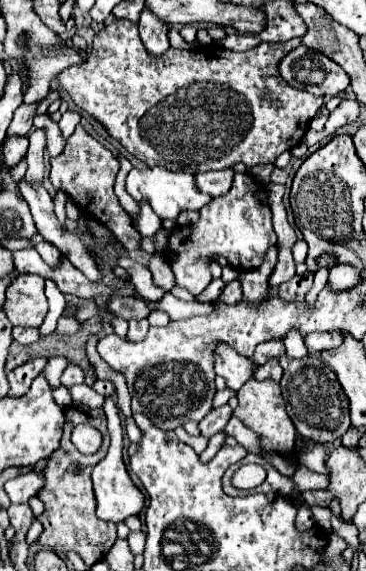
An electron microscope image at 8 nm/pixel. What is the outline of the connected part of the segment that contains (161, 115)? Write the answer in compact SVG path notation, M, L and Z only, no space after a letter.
M113 21L109 25L105 25L97 35L95 35L91 47L89 57L73 67L67 67L59 73L59 85L71 95L73 103L87 111L97 123L101 123L107 133L117 139L133 157L137 157L139 161L143 161L149 167L161 165L165 169L171 171L185 171L185 173L199 173L199 171L211 171L211 169L225 169L231 167L235 163L245 163L247 167L253 165L261 165L261 163L271 163L277 155L281 155L285 149L293 149L295 145L299 145L299 141L303 139L303 135L307 133L309 127L309 119L313 119L317 115L317 111L323 107L323 97L315 97L311 93L299 91L295 87L291 87L289 83L285 83L285 79L279 75L279 63L281 59L291 51L299 47L299 39L291 39L287 43L259 43L257 47L245 51L245 53L235 53L235 51L227 51L223 47L207 47L207 49L195 49L195 51L183 51L183 49L173 49L169 47L161 57L155 57L151 53L145 51L139 33L137 33L137 23L131 21Z

